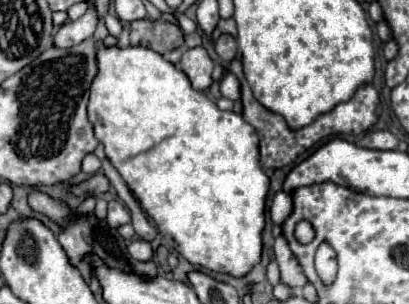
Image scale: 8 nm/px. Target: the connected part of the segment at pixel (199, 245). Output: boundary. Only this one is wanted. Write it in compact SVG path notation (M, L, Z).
M100 46L96 48L96 66L98 74L90 86L90 102L88 102L88 120L94 126L96 138L104 144L106 158L120 172L122 180L128 184L130 192L142 206L142 210L156 222L159 234L164 238L166 246L174 248L188 262L196 266L204 266L216 272L228 272L232 276L244 276L250 268L260 260L262 254L262 228L264 228L264 204L268 194L268 176L264 174L258 160L258 132L236 112L222 112L218 106L204 94L190 86L186 74L178 70L172 62L168 62L162 54L148 50L144 46Z

